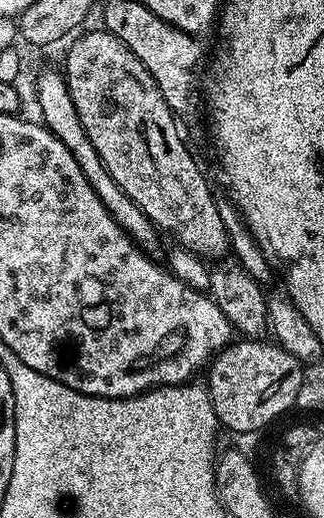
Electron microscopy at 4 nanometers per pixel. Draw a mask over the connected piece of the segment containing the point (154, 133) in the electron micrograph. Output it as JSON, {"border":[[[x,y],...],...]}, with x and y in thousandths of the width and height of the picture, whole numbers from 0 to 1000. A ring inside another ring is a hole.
{"border":[[[330,58],[250,68],[204,98],[198,143],[222,180],[222,203],[235,203],[235,218],[247,218],[247,241],[259,241],[272,272],[284,272],[296,295],[309,295],[321,326],[346,334],[346,349],[395,373],[401,386],[466,423],[491,448],[512,452],[515,446],[546,475],[571,477],[636,504],[654,502],[657,492],[701,490],[713,483],[710,461],[688,427],[679,427],[676,386],[660,384],[636,355],[633,334],[611,324],[596,295],[574,286],[549,255],[552,232],[512,201],[481,154],[398,93]]]}

